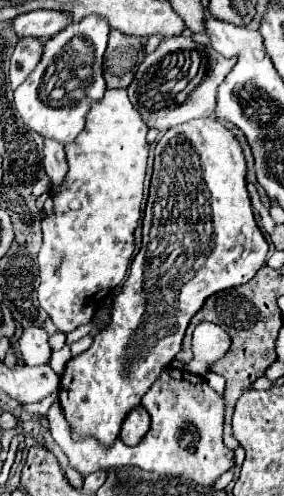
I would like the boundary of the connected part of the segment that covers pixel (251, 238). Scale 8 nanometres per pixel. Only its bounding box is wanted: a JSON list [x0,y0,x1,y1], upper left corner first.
[58,118,268,446]

